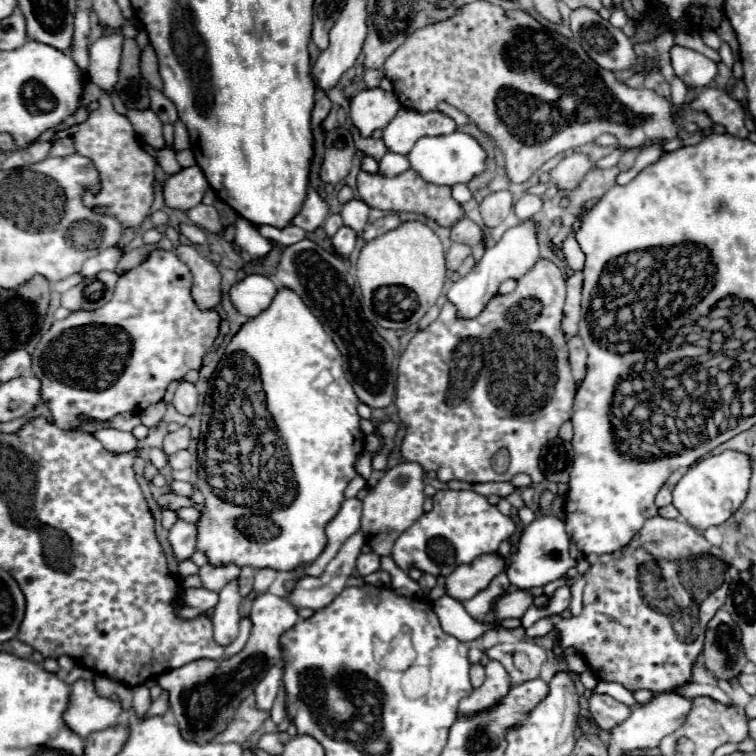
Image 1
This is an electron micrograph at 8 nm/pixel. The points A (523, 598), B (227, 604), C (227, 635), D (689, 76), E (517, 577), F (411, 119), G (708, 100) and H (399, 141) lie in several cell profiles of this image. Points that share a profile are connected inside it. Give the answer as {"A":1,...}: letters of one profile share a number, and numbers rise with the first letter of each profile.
{"A":1,"B":2,"C":2,"D":3,"E":4,"F":5,"G":6,"H":5}

